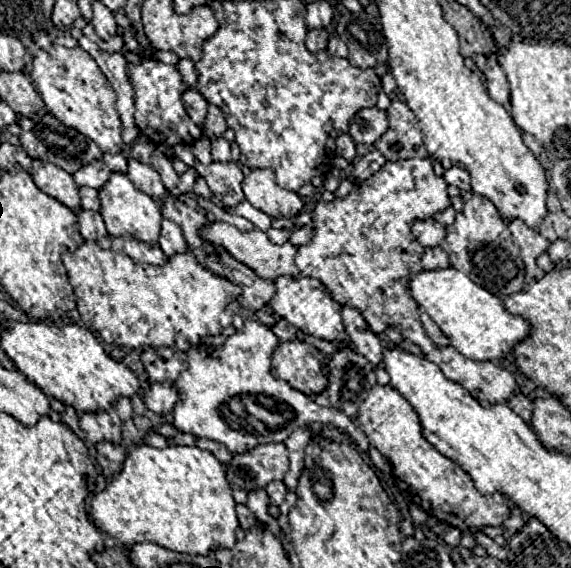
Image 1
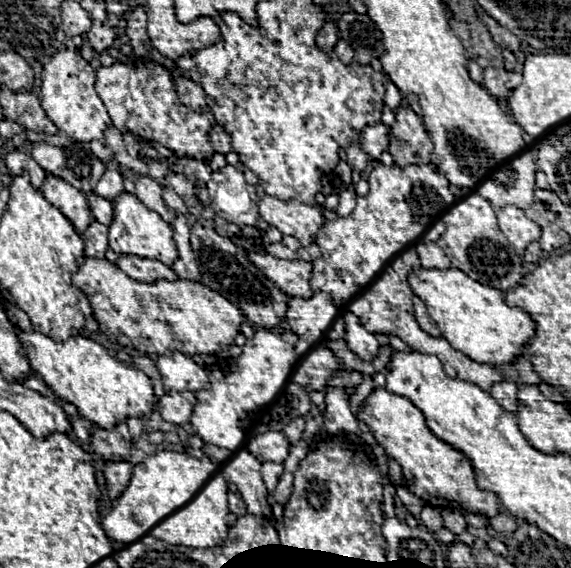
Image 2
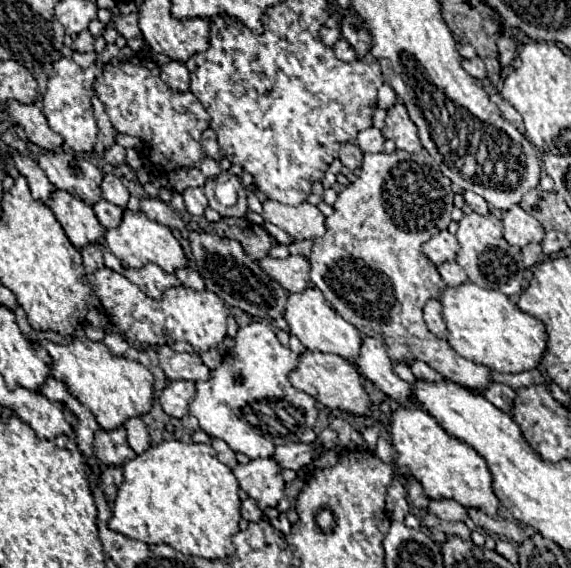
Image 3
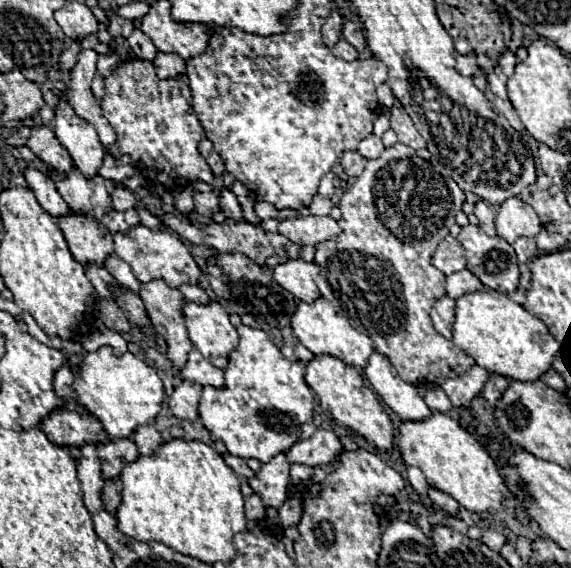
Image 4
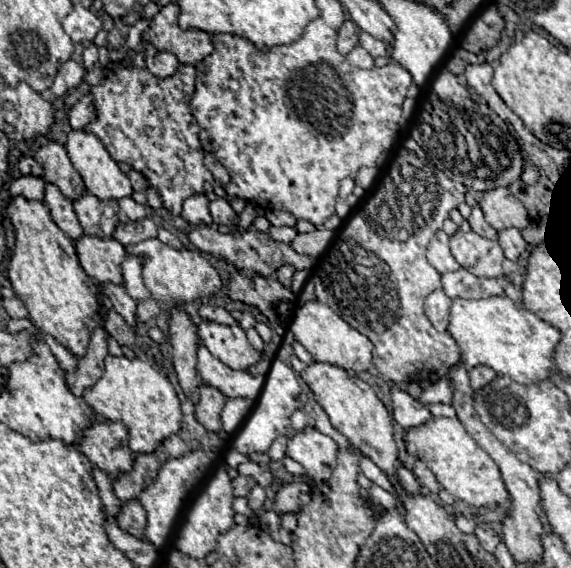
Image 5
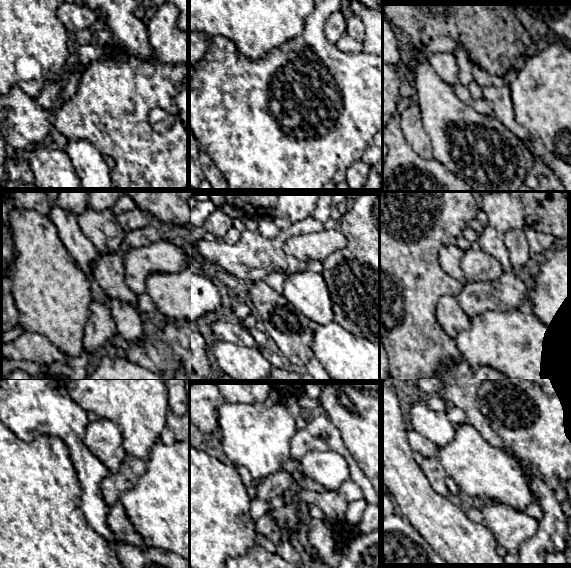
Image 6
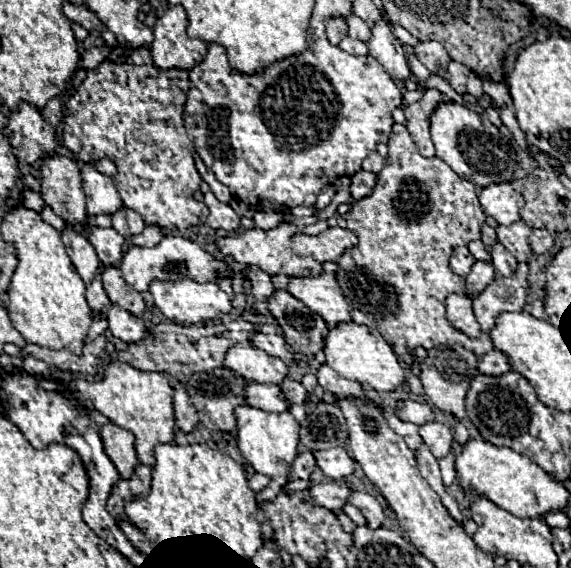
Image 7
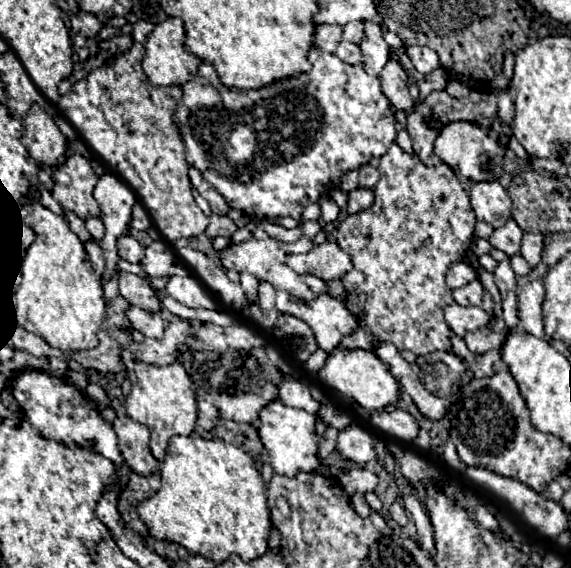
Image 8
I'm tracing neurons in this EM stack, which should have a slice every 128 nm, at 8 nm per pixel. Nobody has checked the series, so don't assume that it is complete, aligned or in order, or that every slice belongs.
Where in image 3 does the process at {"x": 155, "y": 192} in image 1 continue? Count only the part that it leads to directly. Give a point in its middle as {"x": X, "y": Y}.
{"x": 155, "y": 209}

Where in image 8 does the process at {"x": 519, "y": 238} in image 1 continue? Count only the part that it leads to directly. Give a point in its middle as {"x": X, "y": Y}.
{"x": 491, "y": 203}

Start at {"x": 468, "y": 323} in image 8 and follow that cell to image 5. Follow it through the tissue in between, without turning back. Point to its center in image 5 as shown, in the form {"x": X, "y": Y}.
{"x": 438, "y": 304}

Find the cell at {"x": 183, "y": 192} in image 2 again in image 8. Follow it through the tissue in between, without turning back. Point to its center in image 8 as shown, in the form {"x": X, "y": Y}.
{"x": 219, "y": 226}

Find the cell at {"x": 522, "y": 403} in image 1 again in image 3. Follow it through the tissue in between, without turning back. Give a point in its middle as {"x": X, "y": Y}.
{"x": 503, "y": 396}

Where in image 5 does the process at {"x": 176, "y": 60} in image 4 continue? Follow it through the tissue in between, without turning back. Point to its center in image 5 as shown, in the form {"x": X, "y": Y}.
{"x": 163, "y": 65}

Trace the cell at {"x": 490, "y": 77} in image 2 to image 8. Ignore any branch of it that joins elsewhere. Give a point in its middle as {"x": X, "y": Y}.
{"x": 426, "y": 60}

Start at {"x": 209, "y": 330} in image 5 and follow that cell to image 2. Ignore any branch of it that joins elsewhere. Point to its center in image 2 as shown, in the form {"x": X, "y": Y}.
{"x": 188, "y": 317}

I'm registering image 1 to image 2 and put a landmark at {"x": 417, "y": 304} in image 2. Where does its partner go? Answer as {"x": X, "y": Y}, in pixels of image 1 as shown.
{"x": 424, "y": 312}

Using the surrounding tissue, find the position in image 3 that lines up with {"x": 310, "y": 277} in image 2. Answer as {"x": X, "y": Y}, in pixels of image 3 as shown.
{"x": 300, "y": 266}

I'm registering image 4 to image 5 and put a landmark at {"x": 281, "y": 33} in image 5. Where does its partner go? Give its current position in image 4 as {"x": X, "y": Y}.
{"x": 274, "y": 29}

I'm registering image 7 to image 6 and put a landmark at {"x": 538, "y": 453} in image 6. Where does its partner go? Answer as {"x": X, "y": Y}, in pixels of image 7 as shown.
{"x": 535, "y": 459}

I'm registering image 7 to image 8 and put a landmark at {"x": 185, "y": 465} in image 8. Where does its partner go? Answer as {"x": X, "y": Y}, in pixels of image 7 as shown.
{"x": 177, "y": 474}

